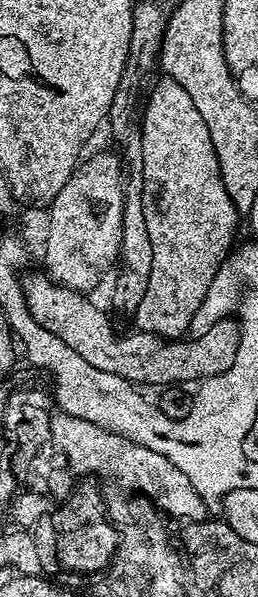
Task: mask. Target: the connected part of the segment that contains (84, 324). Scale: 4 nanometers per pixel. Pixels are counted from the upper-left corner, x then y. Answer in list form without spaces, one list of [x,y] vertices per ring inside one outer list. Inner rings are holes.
[[[43,272],[31,274],[28,278],[26,275],[22,283],[28,310],[37,323],[61,336],[61,340],[65,340],[65,344],[69,344],[77,356],[93,364],[93,368],[101,368],[101,372],[113,372],[113,376],[121,376],[139,388],[166,388],[221,376],[221,372],[229,372],[229,368],[233,368],[233,360],[237,360],[237,348],[241,348],[241,332],[234,317],[223,318],[217,325],[206,327],[200,333],[203,334],[200,338],[172,340],[142,332],[118,334],[111,327],[106,312],[94,306],[86,293],[60,286],[54,278]]]

